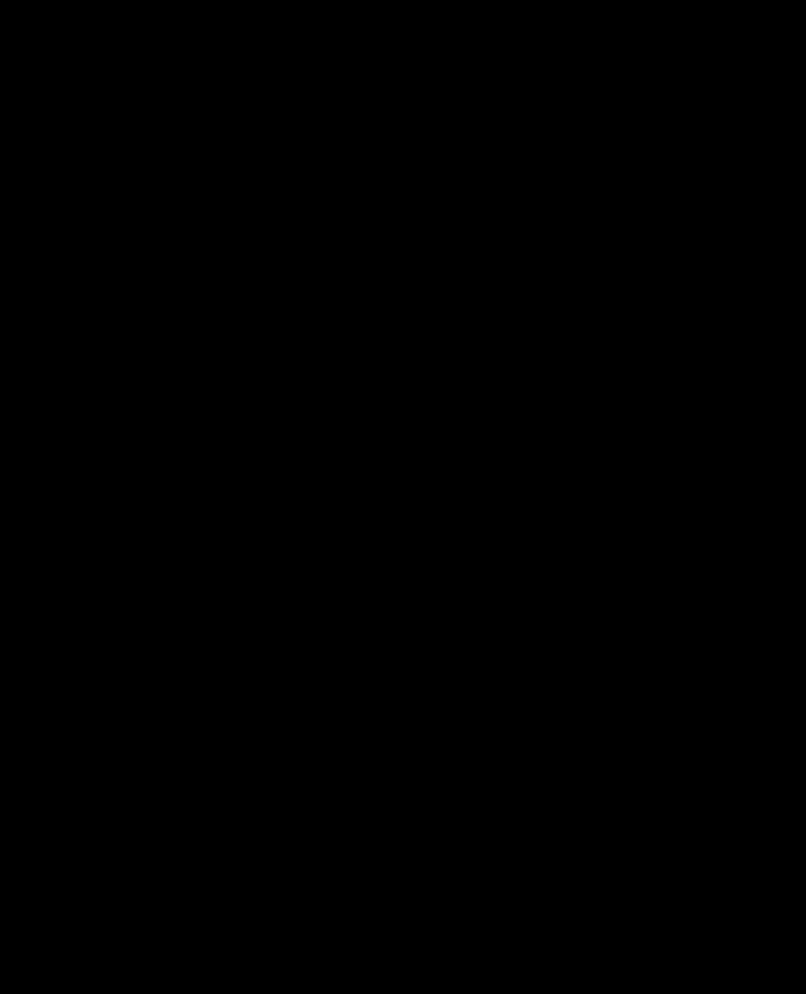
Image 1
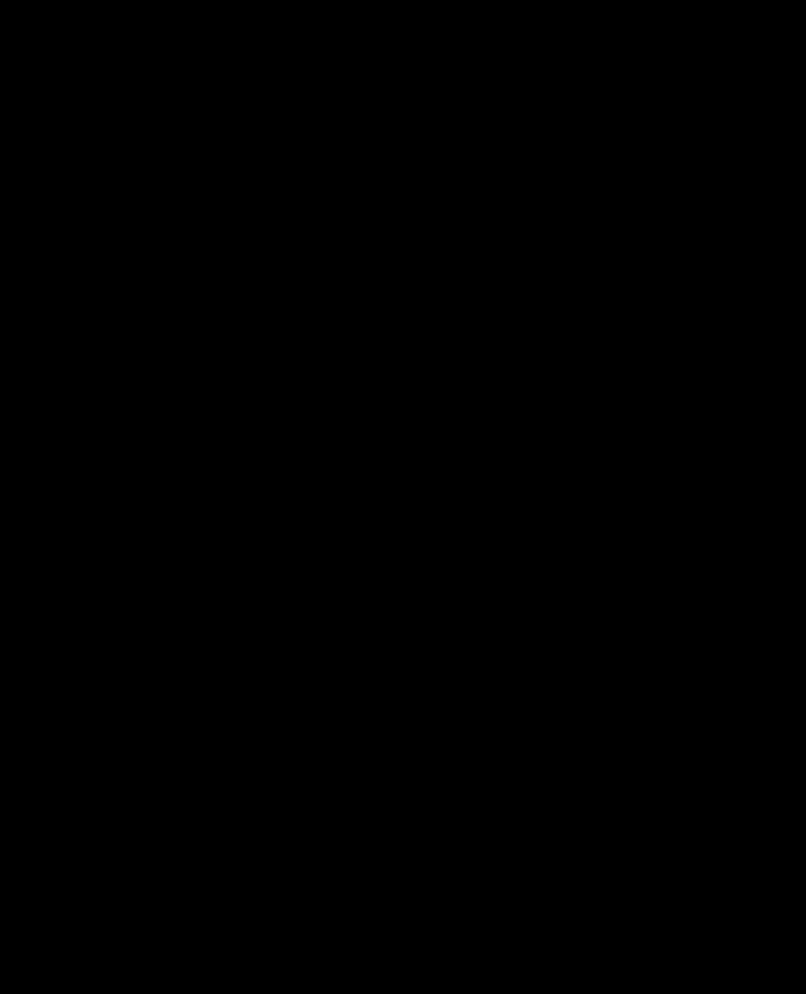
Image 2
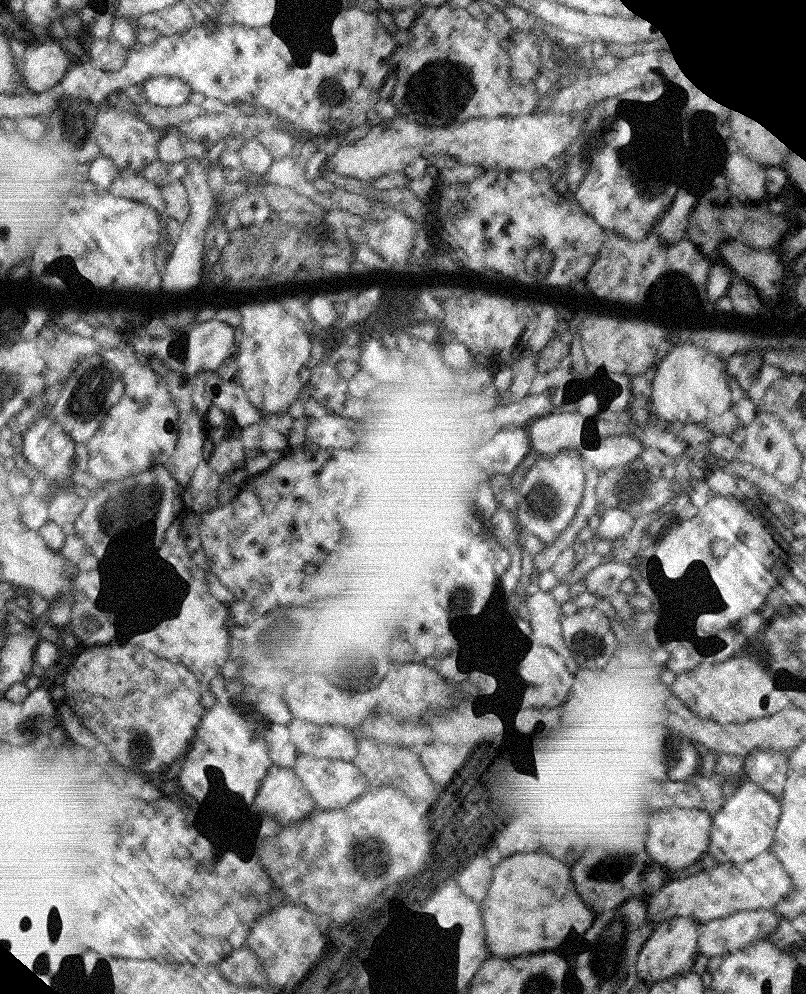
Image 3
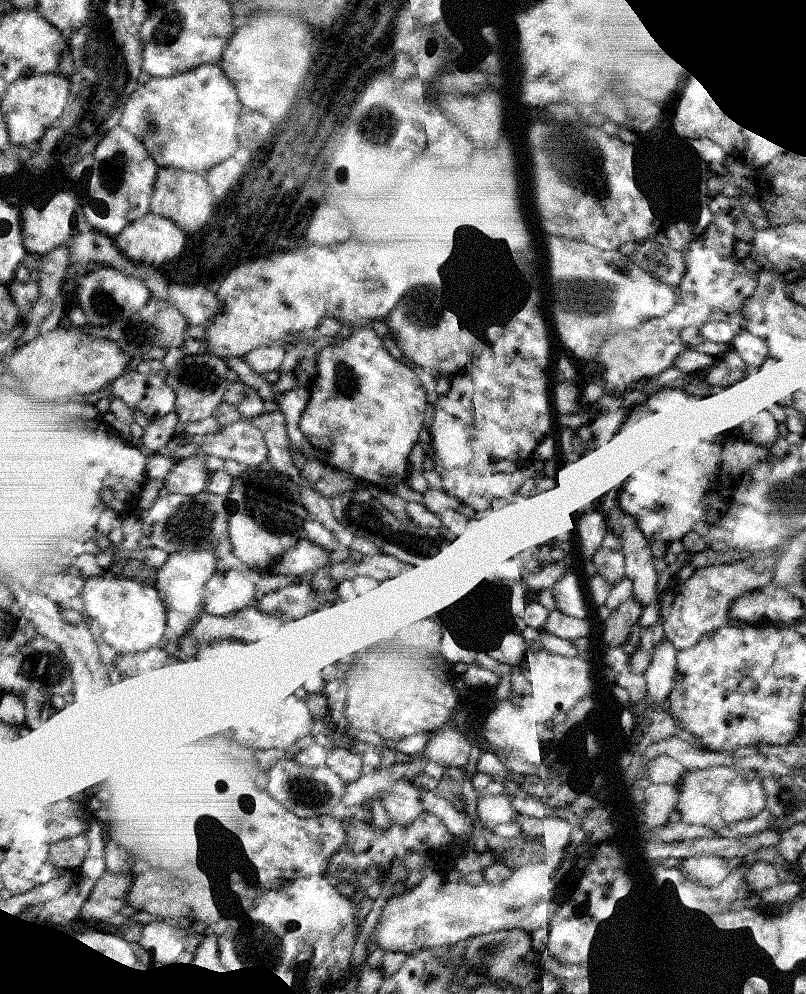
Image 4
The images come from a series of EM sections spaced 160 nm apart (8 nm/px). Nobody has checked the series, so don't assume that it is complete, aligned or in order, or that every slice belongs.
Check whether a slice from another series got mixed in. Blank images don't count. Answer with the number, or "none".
none

